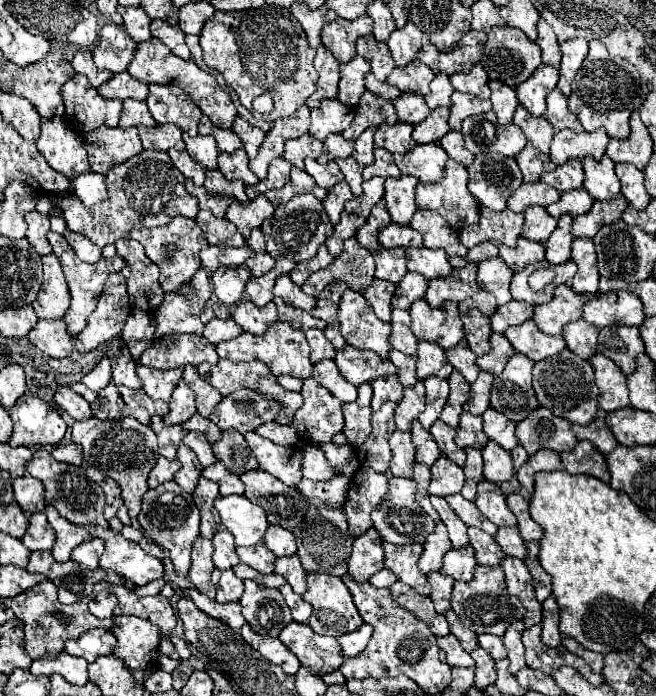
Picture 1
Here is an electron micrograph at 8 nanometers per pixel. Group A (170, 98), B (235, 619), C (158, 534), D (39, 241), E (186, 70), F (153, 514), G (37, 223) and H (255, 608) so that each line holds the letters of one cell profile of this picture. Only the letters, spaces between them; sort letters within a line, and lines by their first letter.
A
B
C F
D G
E
H

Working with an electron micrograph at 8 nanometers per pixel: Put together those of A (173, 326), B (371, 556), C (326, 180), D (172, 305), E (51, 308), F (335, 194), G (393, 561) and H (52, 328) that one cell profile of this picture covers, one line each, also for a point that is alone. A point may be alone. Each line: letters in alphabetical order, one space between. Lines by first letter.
A D
B
C
E
F
G
H

